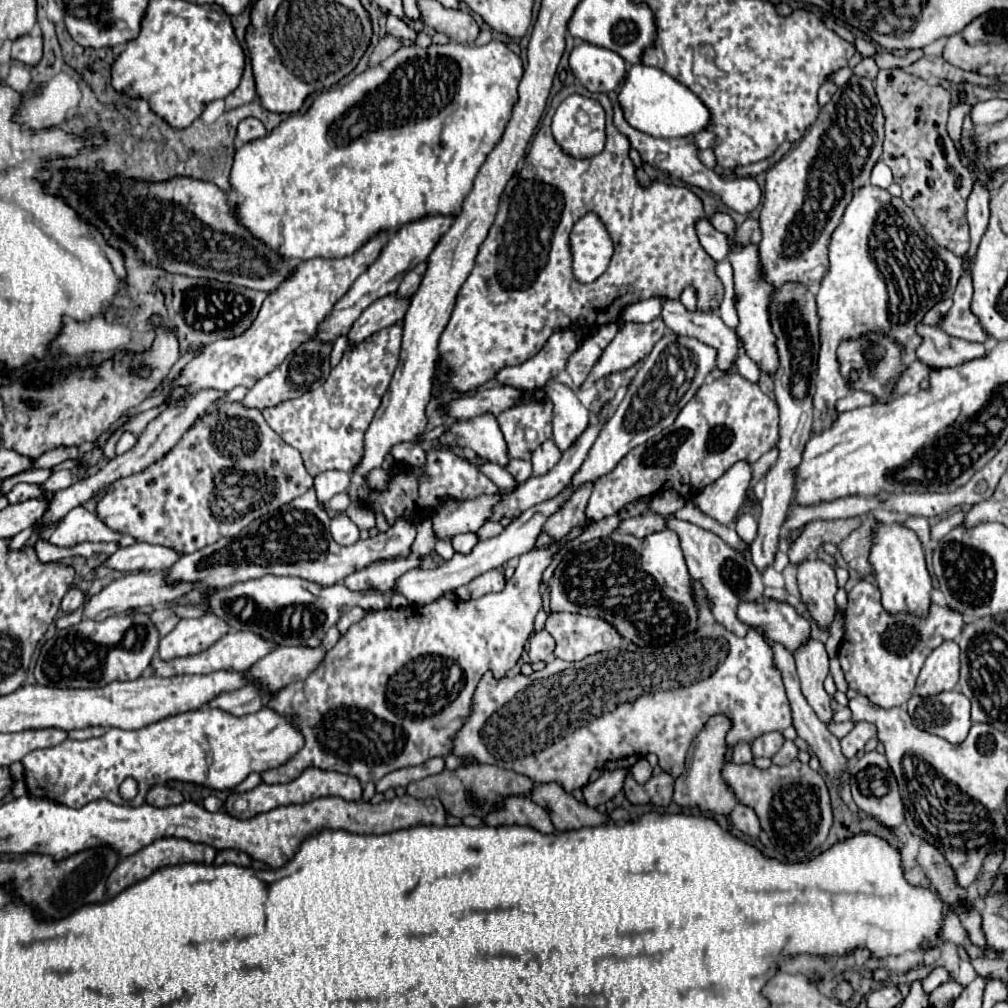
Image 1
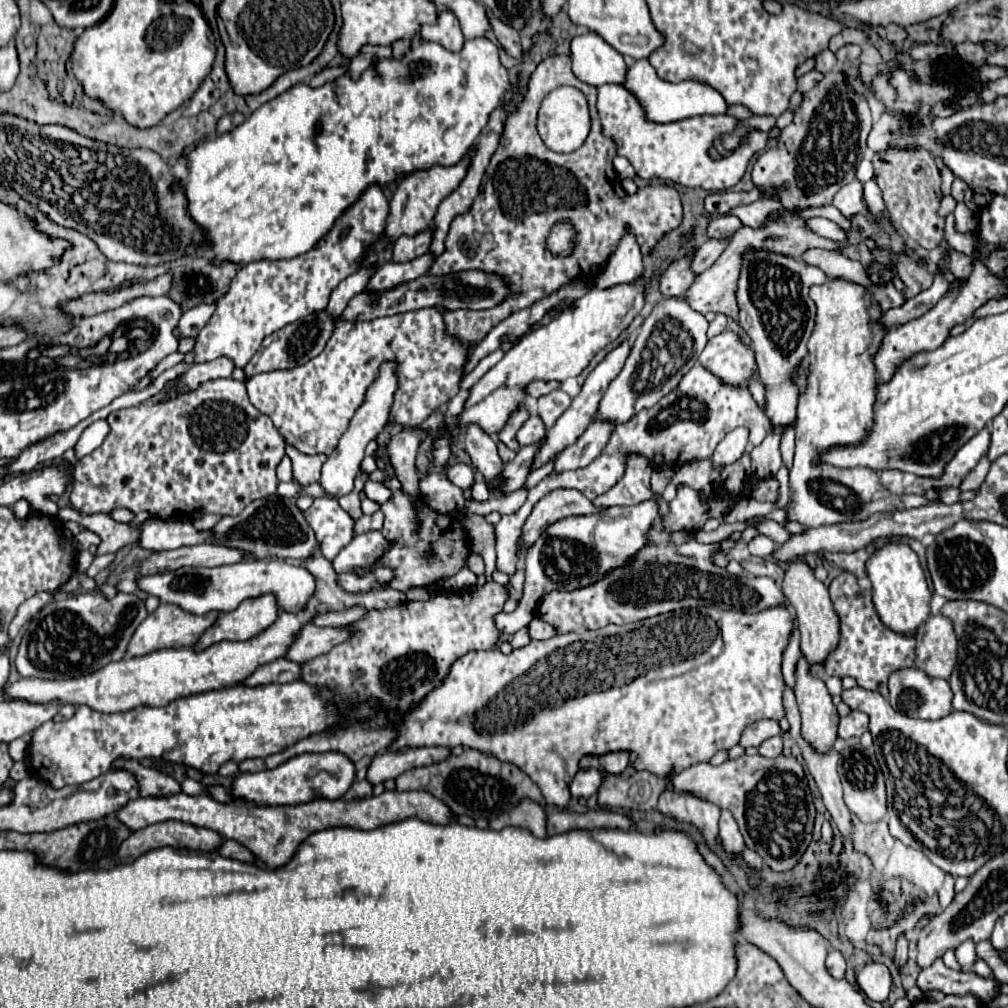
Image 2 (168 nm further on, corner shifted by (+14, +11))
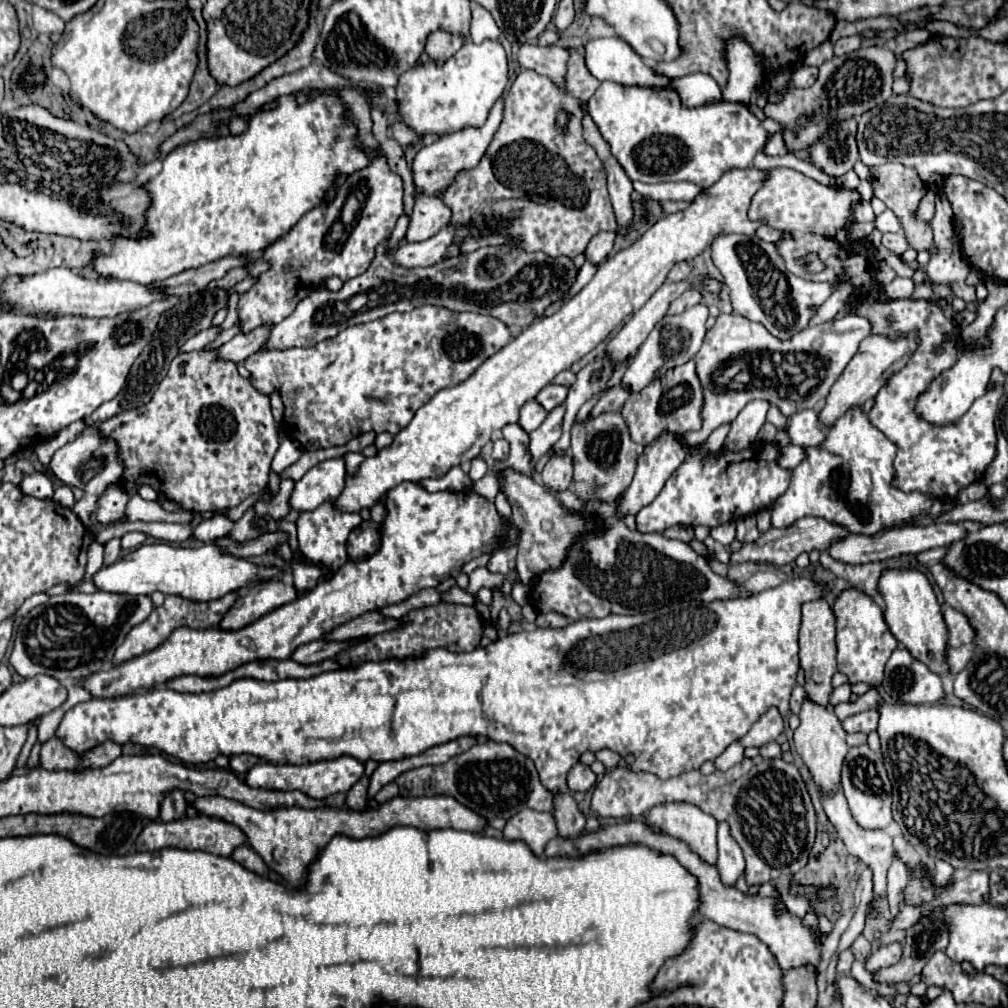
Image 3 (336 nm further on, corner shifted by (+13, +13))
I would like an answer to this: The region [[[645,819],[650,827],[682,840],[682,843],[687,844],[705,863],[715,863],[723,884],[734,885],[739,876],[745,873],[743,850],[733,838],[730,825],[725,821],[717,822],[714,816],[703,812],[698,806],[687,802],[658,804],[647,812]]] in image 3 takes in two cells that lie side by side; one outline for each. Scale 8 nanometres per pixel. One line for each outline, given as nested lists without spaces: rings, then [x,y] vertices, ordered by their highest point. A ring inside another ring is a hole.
[[[671,802],[653,806],[645,817],[648,825],[659,832],[665,832],[669,836],[682,840],[696,852],[705,863],[717,862],[717,829],[718,823],[714,816],[703,812],[698,806],[687,802]]]
[[[725,821],[718,823],[717,829],[717,862],[722,883],[731,886],[736,884],[739,876],[745,873],[746,861],[742,848],[733,838],[730,825]]]

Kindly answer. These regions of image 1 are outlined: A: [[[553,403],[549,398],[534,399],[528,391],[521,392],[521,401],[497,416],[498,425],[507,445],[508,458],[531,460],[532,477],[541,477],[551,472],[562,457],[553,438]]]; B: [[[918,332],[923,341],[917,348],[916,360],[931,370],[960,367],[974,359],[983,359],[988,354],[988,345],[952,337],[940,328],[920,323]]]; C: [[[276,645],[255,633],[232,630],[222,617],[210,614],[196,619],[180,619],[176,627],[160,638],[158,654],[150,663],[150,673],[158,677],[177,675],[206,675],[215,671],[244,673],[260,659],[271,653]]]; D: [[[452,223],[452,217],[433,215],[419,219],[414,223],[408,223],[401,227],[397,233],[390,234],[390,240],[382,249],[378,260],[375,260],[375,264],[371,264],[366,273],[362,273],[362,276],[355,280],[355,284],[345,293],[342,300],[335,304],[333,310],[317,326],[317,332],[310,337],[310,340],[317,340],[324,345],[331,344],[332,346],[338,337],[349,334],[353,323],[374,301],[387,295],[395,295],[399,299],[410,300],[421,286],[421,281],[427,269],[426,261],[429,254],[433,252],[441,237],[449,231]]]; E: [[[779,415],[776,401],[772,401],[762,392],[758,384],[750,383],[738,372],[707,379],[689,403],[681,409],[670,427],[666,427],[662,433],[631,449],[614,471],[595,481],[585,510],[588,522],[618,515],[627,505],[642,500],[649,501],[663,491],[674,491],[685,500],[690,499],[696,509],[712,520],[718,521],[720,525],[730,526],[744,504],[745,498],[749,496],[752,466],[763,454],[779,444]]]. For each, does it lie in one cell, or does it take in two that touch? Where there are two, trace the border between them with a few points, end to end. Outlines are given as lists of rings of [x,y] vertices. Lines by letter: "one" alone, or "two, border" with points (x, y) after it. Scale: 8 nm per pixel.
A: two, border (551, 440), (545, 440), (532, 453), (530, 459)
B: one
C: two, border (231, 629), (214, 643), (194, 654), (167, 659), (163, 659), (157, 654)
D: two, border (425, 262), (416, 264), (403, 277), (394, 294)
E: two, border (751, 466), (745, 460), (739, 460), (722, 475), (689, 498)

